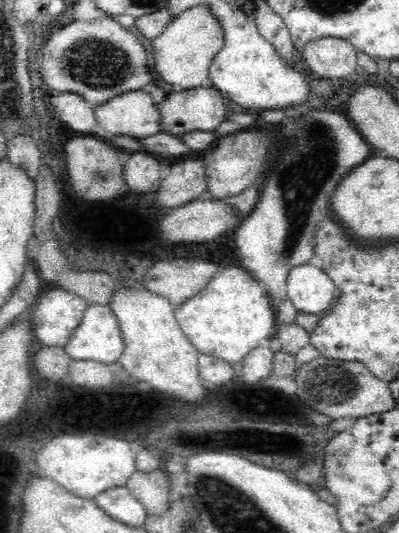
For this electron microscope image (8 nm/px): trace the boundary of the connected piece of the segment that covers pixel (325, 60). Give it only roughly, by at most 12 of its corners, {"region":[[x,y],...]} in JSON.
{"region":[[320,38],[304,49],[308,72],[358,75],[358,52],[343,38]]}

